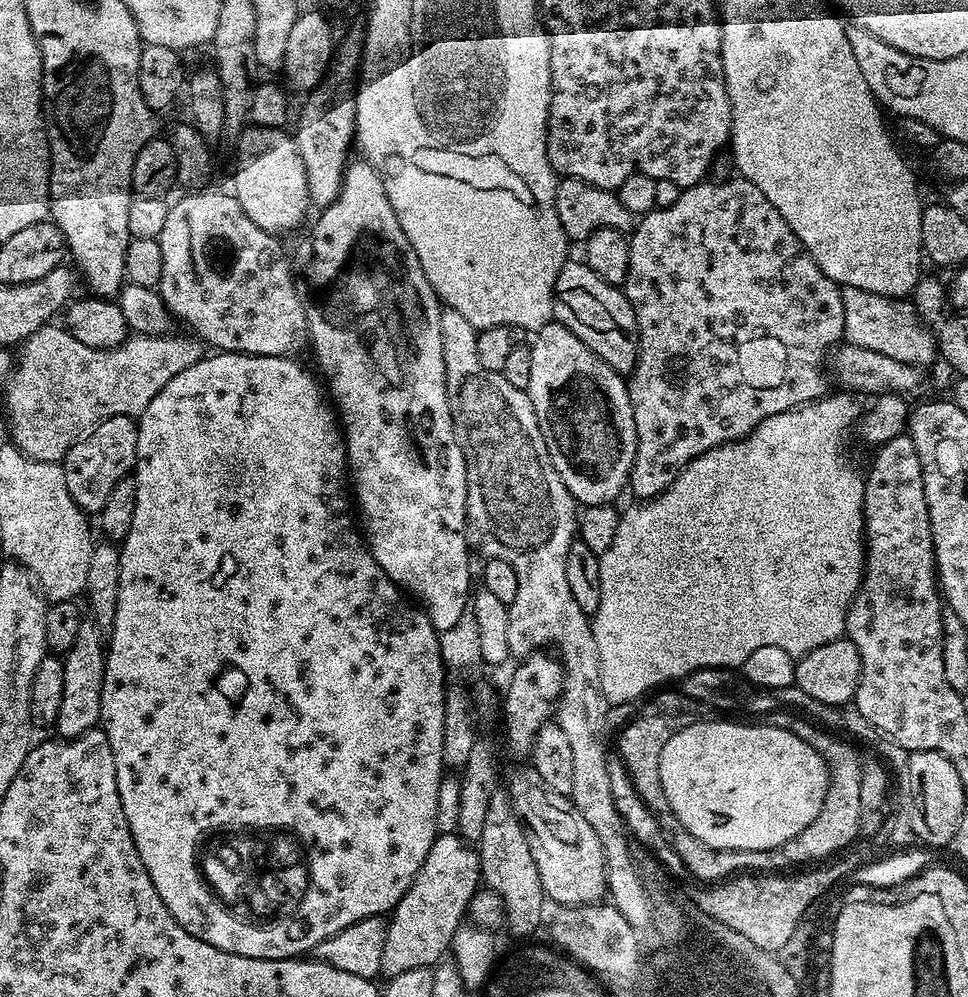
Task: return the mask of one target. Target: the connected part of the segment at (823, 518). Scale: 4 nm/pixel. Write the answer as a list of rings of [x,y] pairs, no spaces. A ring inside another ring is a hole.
[[[845,390],[837,396],[825,394],[819,400],[799,404],[797,408],[774,414],[763,420],[749,436],[720,444],[694,458],[674,478],[674,482],[659,496],[643,502],[636,502],[633,508],[624,508],[620,513],[618,532],[614,542],[600,557],[602,578],[602,602],[592,620],[594,638],[598,642],[598,658],[602,674],[602,694],[606,694],[609,705],[628,704],[639,698],[643,692],[664,684],[667,680],[679,681],[697,672],[699,668],[739,669],[750,658],[758,646],[782,646],[786,654],[797,658],[804,656],[823,644],[841,639],[846,632],[848,608],[860,582],[864,579],[864,476],[848,461],[844,453],[844,435],[848,427],[861,419],[862,408],[856,405],[857,397]]]

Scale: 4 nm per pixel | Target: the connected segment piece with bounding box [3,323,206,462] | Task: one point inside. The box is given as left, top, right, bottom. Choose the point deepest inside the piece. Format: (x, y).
(59, 390)

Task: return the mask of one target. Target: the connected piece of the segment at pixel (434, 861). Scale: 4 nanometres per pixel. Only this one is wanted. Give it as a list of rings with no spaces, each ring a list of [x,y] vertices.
[[[456,832],[437,835],[412,885],[390,913],[386,946],[382,946],[381,973],[391,978],[419,967],[432,968],[452,947],[454,930],[465,919],[470,898],[481,887],[479,851]]]

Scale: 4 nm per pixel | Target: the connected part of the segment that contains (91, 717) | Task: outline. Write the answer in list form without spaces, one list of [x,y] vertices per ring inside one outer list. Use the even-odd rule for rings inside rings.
[[[84,618],[75,635],[75,641],[70,650],[62,656],[64,670],[62,674],[62,706],[58,710],[58,718],[54,725],[54,732],[57,737],[71,738],[86,734],[91,728],[101,723],[100,707],[102,706],[102,682],[106,670],[106,636],[100,627],[96,625],[95,619]]]

